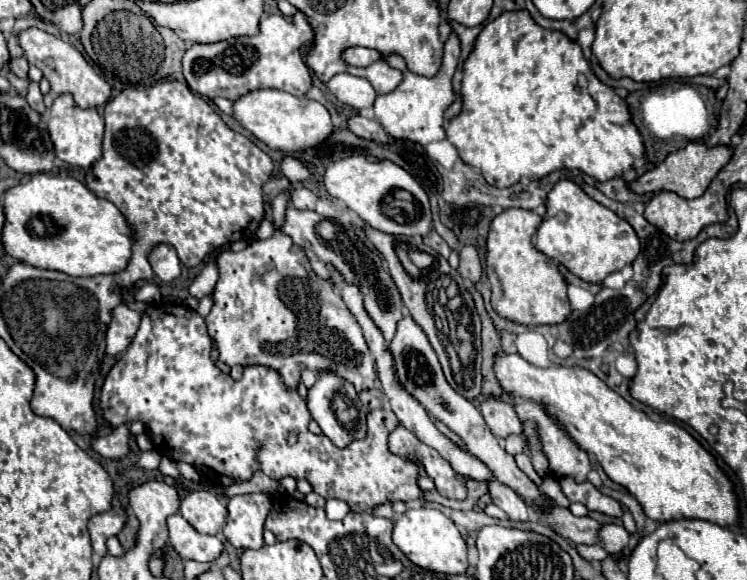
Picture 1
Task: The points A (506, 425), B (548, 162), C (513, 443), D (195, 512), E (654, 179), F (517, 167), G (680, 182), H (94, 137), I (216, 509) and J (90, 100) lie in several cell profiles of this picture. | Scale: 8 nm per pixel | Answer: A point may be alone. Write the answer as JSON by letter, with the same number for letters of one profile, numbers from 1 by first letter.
{"A":1,"B":2,"C":3,"D":4,"E":5,"F":2,"G":5,"H":6,"I":4,"J":7}

